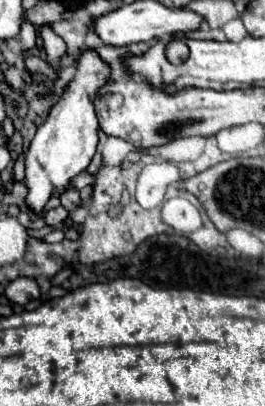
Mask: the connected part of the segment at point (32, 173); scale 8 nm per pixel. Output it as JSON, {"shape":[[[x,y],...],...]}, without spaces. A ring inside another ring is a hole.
{"shape":[[[83,48],[77,60],[77,72],[65,86],[59,102],[51,108],[47,120],[37,128],[35,138],[25,154],[25,184],[29,188],[27,204],[37,212],[43,212],[47,200],[53,194],[61,194],[73,176],[87,170],[99,140],[99,122],[95,116],[97,90],[109,82],[111,68],[101,60],[95,48]]]}

